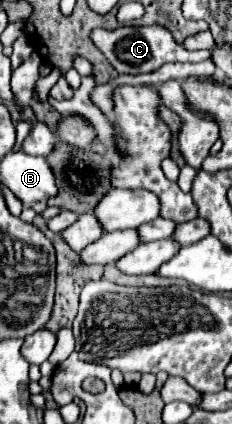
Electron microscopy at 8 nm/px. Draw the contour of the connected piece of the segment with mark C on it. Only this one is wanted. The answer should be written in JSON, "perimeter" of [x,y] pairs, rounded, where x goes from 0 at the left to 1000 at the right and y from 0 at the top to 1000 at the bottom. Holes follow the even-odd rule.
{"perimeter":[[[681,57],[655,61],[526,61],[500,71],[405,71],[397,75],[405,104],[440,118],[440,127],[466,137],[466,146],[517,170],[517,175],[621,175],[664,170],[716,146],[866,146],[905,137],[905,118],[810,120],[767,104],[741,80]],[[698,146],[698,151],[690,151]]]}

